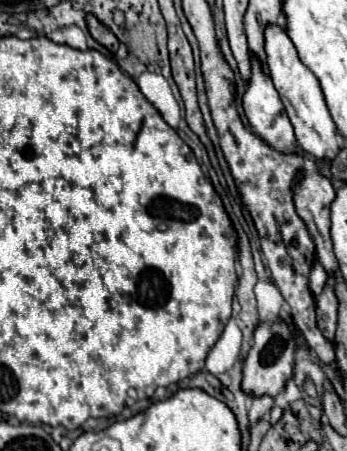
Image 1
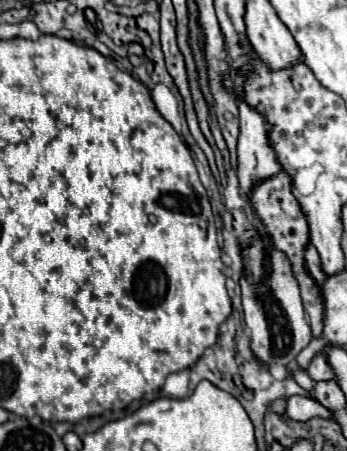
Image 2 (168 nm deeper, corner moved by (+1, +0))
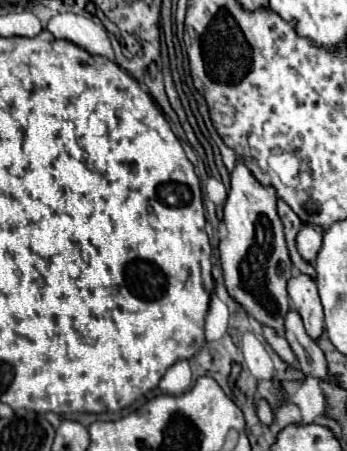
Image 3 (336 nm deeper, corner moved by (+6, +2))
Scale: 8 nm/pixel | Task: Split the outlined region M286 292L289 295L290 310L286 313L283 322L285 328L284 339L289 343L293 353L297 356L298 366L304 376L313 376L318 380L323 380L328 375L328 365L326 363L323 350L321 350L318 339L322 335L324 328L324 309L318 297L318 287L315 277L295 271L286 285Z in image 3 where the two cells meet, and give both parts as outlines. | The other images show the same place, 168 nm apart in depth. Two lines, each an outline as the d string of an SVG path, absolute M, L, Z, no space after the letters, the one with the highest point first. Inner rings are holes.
M295 271L286 285L290 310L297 310L304 322L305 330L313 340L318 340L324 328L324 309L318 297L315 277Z
M289 310L283 327L285 328L284 339L297 356L298 366L304 376L313 376L318 380L323 380L328 375L328 365L323 350L318 340L313 340L308 330L305 330L300 313L297 313L297 310Z

